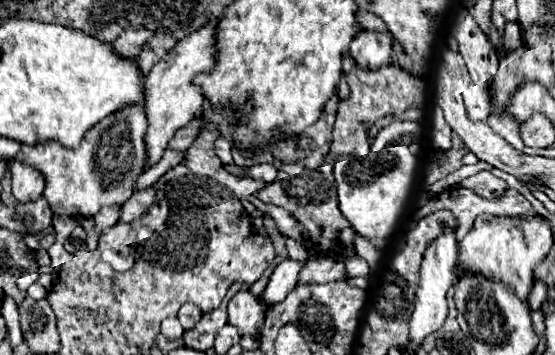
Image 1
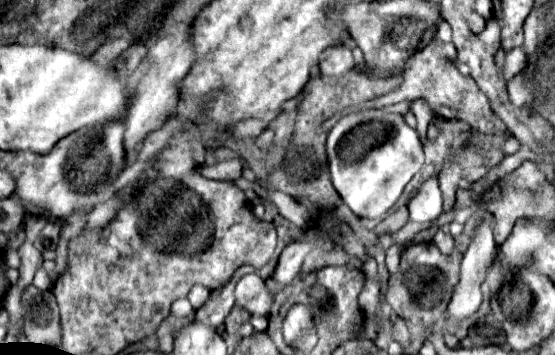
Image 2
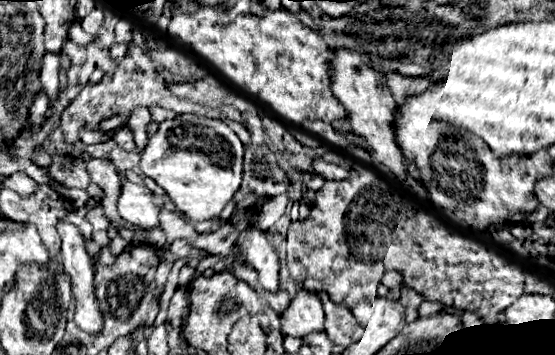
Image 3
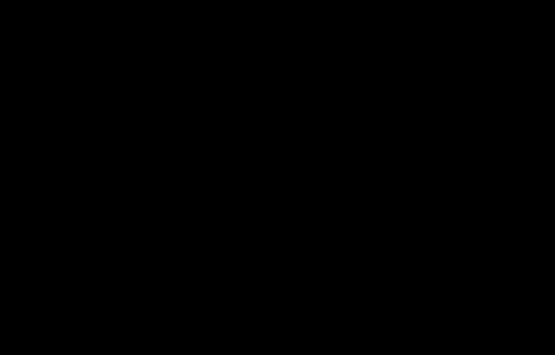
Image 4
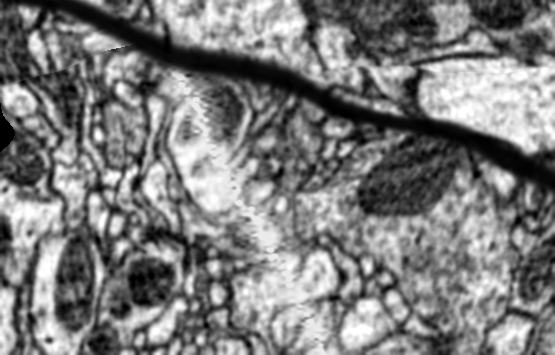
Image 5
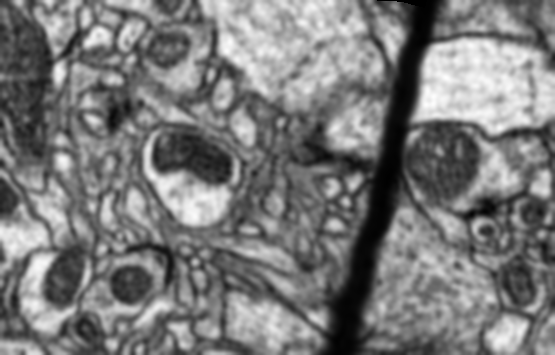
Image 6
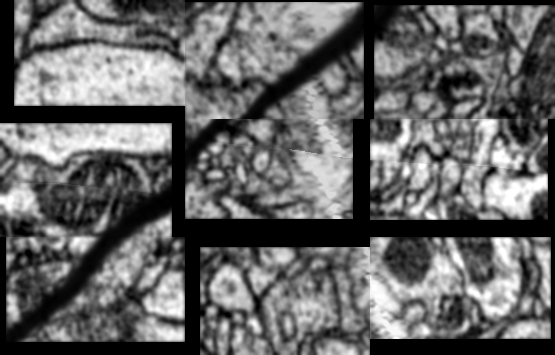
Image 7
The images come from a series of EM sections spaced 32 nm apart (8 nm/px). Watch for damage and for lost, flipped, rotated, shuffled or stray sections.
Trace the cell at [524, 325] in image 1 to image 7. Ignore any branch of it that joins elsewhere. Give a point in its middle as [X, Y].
[482, 246]

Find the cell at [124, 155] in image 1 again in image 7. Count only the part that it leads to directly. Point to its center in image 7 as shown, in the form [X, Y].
[66, 193]

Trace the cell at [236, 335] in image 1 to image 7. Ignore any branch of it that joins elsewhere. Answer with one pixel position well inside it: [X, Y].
[220, 339]

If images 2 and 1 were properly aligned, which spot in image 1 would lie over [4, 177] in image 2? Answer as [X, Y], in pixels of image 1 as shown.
[31, 177]

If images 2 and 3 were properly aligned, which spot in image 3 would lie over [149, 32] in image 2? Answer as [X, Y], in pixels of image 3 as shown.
[381, 61]

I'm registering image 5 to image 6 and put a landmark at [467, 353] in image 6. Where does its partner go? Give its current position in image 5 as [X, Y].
[473, 349]

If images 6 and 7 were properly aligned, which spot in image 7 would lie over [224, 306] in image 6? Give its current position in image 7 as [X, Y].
[336, 293]

